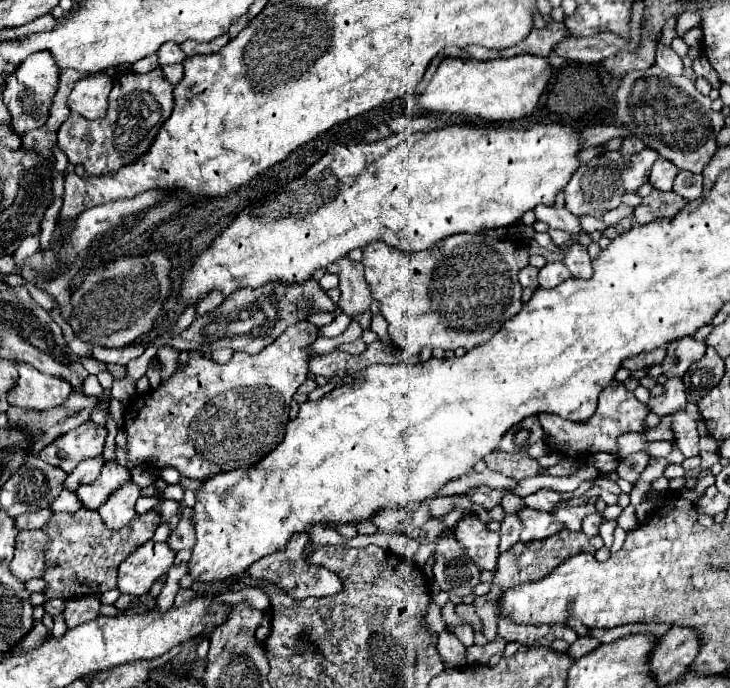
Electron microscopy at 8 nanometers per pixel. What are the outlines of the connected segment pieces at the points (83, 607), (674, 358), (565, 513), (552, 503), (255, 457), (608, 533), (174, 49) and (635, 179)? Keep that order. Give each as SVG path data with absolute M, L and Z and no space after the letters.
M80 596L66 602L63 616L68 628L76 628L84 622L96 620L100 616L100 596Z
M684 336L666 346L666 358L662 370L668 378L682 378L694 360L700 360L706 352L706 340Z
M582 504L582 506L566 506L566 508L558 508L558 510L554 512L554 516L556 516L558 522L564 524L566 530L576 532L576 530L580 530L582 518L584 518L586 514L592 514L592 512L596 512L596 508L594 508L592 504Z
M538 490L524 498L526 506L530 506L534 510L544 510L544 512L554 512L556 506L568 504L568 500L570 500L568 494L556 492L556 490Z
M298 322L288 326L278 340L258 354L234 352L232 360L218 364L206 356L190 358L178 366L174 374L160 384L160 388L136 396L124 412L124 430L128 434L126 452L128 460L152 468L176 468L184 478L206 480L220 472L252 468L266 454L270 454L284 438L286 424L290 422L290 402L296 390L304 384L308 374L308 360L304 346L318 338L318 326L312 322Z
M604 520L602 522L602 526L600 526L600 536L602 536L602 540L604 540L604 546L606 548L610 548L612 546L612 532L614 532L614 528L616 528L618 524L616 524L616 520Z
M166 42L160 46L158 50L158 62L160 66L166 66L166 64L178 64L184 60L184 54L180 52L180 44L178 42Z
M644 148L642 152L630 156L630 164L624 166L624 170L622 170L622 172L626 172L624 180L622 180L626 192L636 192L642 184L648 182L650 164L654 164L654 160L658 160L658 152L654 152L650 148Z

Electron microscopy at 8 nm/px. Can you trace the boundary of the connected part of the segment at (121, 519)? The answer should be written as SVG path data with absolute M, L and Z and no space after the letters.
M130 482L118 488L118 492L114 492L114 496L110 496L110 500L106 500L106 504L98 508L102 520L110 530L124 528L136 516L134 504L138 496L140 496L140 488L134 482Z

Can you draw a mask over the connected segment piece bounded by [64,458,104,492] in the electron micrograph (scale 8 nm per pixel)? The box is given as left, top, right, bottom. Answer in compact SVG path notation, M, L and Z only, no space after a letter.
M94 458L94 460L84 460L82 464L78 464L78 468L74 468L74 472L68 474L64 486L70 492L76 492L82 484L90 484L100 476L100 470L104 466L102 458Z

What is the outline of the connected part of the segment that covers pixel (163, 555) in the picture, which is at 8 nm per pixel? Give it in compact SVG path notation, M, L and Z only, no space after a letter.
M148 540L132 552L118 568L118 590L124 594L142 596L150 586L174 566L176 552L168 544Z

